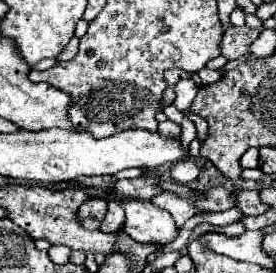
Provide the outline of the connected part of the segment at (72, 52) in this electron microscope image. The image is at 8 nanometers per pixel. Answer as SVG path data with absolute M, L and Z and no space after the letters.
M73 36L57 59L59 61L68 61L73 59L78 52L79 40L79 38Z

